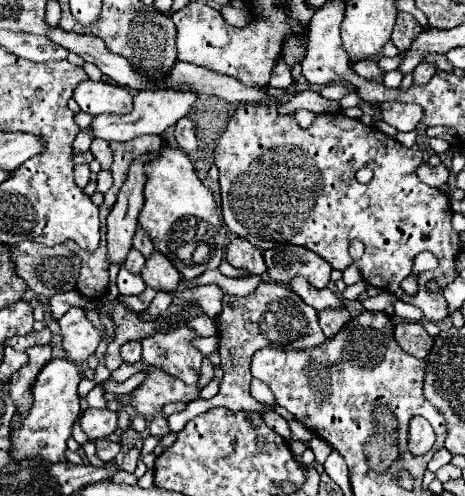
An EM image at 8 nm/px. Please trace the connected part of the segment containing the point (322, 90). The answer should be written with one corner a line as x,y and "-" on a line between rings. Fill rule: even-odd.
324,85
324,87
316,87
318,95
324,97
324,99
330,99
330,101
340,101
344,93
350,91
350,87
346,85

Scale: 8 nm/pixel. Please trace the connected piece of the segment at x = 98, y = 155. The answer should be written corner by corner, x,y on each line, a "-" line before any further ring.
94,139
90,151
92,151
94,159
100,161
102,169
110,169
110,165
112,165
112,151
110,151
110,145
108,145
106,141
102,141
102,139

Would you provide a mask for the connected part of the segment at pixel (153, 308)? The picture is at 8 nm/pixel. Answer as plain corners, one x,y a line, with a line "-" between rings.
158,291
158,295
154,297
154,301
148,307
148,315
142,315
142,319
152,321
154,317
160,317
160,311
166,311
170,307
170,303
172,303
172,297
168,293

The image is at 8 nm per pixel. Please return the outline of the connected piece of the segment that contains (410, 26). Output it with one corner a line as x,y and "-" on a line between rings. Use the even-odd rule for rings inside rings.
398,13
394,31
392,31
392,43
398,47
398,51
406,51
410,43
422,33
424,29
418,25
418,21
410,13

